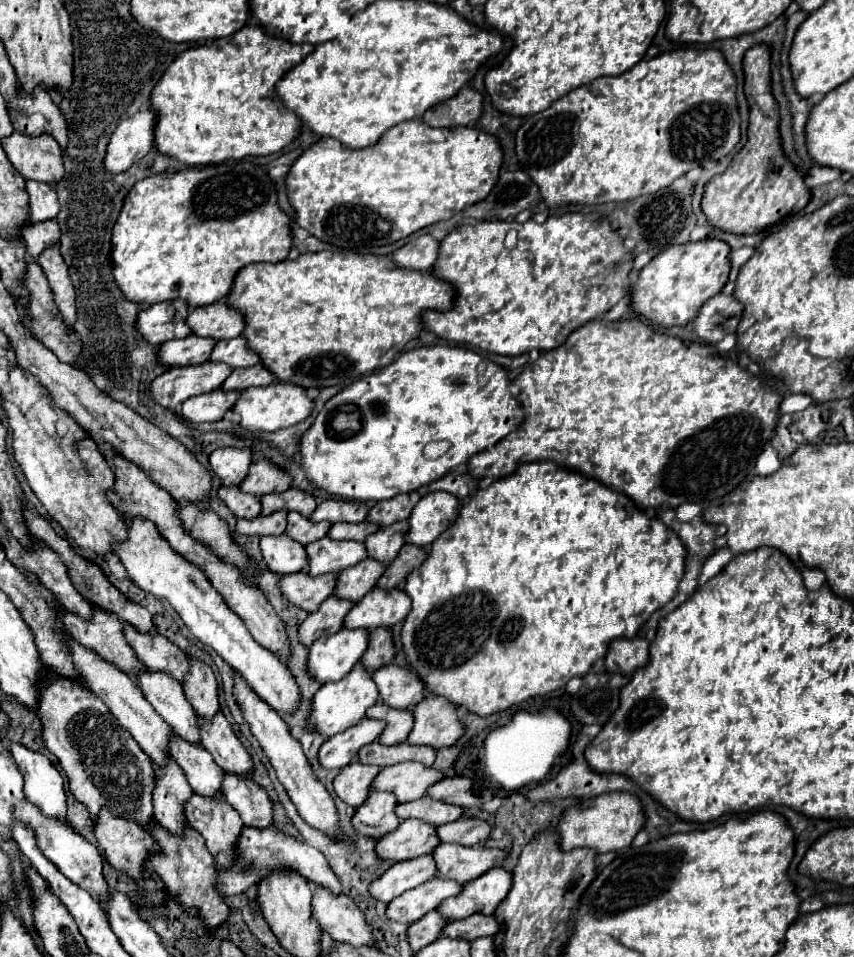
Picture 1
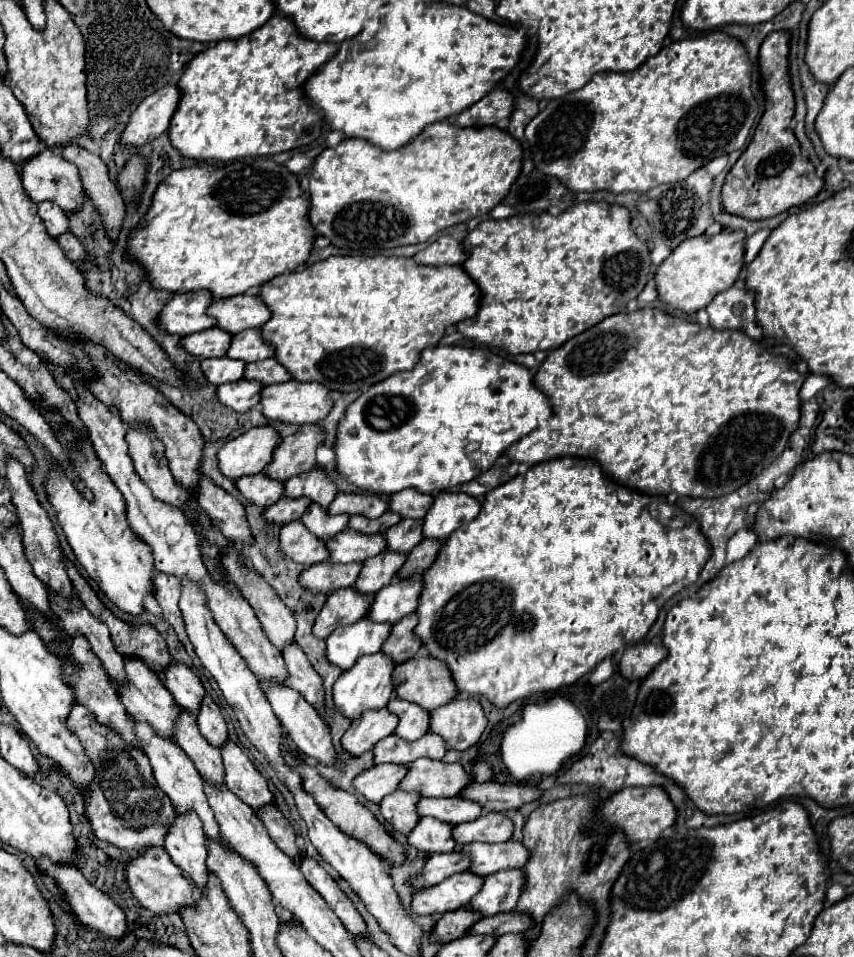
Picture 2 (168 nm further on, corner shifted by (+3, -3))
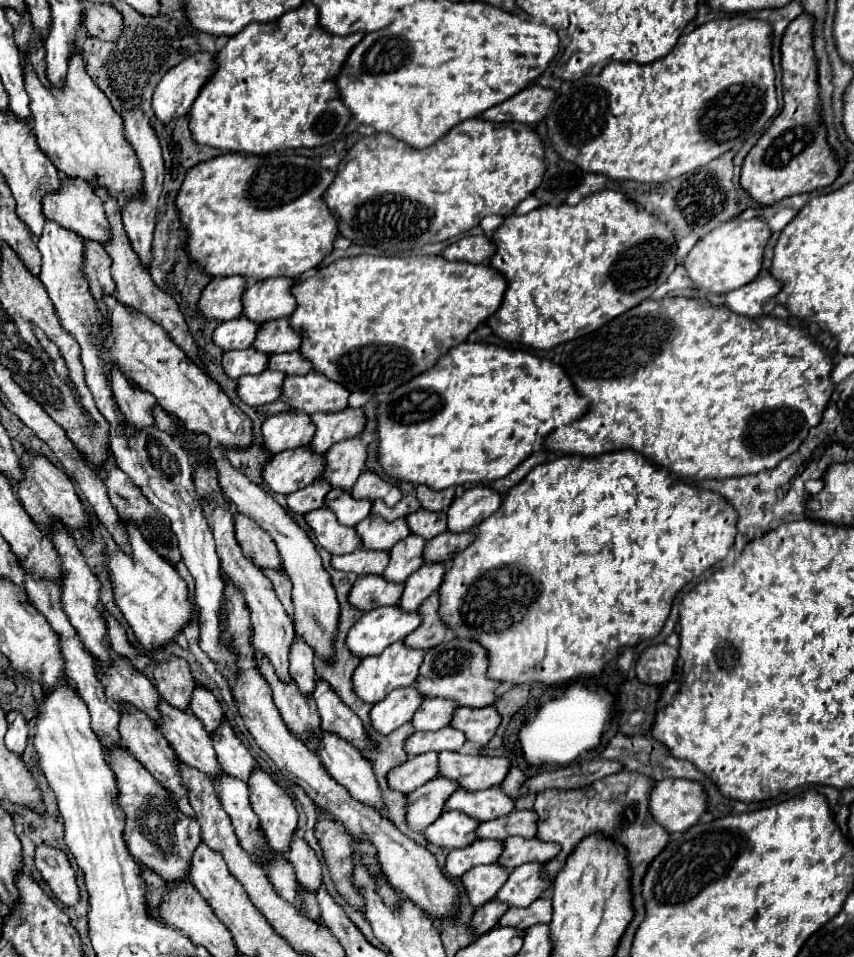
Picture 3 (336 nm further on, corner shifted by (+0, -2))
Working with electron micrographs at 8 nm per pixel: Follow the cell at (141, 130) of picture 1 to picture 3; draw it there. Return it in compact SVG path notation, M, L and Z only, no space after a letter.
M215 54L189 56L171 68L153 92L151 108L163 124L185 116L195 102L201 86L215 72Z

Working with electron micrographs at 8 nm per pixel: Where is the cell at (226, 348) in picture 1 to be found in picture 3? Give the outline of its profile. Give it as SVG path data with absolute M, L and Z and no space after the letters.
M287 318L269 320L261 324L261 328L257 330L255 342L251 346L263 354L293 352L299 348L299 334L295 336L295 332L289 328Z

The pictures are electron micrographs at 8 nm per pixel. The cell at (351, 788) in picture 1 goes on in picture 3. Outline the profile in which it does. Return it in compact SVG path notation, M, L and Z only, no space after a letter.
M425 752L391 768L387 774L387 784L395 792L409 794L427 780L433 780L435 776L437 776L437 754Z

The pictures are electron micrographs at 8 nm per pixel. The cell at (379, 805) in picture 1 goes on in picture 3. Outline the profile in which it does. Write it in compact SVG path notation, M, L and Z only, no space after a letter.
M435 778L423 786L419 786L415 792L407 794L405 802L405 816L407 826L413 832L423 832L433 820L439 818L443 812L445 800L455 792L459 786L453 780Z

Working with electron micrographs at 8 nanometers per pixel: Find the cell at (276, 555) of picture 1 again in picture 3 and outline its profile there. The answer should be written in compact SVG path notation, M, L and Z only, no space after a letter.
M319 508L305 514L305 522L309 528L317 534L317 542L331 554L347 554L355 552L359 548L359 536L355 534L355 528L341 526L335 518L335 514L327 508Z

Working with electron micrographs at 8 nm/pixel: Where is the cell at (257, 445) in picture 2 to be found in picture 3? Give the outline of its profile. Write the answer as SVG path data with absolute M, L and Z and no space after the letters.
M283 412L267 418L261 428L263 448L269 454L305 446L313 438L313 424L307 414Z

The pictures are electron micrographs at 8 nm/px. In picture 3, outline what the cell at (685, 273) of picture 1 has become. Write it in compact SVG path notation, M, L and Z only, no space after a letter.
M751 218L745 222L731 220L715 228L705 238L701 238L687 254L683 266L697 290L703 290L707 294L729 294L731 290L749 284L757 276L757 272L761 270L763 248L767 240L769 240L767 220L763 218Z

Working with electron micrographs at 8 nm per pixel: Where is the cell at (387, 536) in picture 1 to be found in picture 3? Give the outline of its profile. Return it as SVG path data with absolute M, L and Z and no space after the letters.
M423 508L413 512L411 516L407 516L407 524L409 524L409 530L413 534L419 534L425 540L431 540L437 534L447 530L445 512L429 512L429 510L423 510Z

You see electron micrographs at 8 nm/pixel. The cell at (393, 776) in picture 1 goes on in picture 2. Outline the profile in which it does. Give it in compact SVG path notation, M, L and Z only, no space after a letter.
M420 757L410 765L408 777L404 777L400 789L420 791L424 797L454 797L472 781L474 777L466 773L460 763L444 763Z

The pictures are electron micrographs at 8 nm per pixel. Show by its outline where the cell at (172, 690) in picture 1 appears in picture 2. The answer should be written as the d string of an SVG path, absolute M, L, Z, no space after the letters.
M182 711L176 721L176 743L184 749L184 753L194 761L200 777L212 785L224 785L224 763L218 749L212 749L204 737L200 737L196 717Z

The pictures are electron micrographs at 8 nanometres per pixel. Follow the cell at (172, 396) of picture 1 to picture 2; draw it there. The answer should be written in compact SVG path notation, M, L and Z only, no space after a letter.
M212 357L202 361L202 371L212 385L222 385L228 381L240 381L244 377L244 361L228 359L228 357Z

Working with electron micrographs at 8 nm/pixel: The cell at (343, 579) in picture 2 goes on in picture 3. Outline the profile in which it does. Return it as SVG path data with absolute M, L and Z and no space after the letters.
M357 548L351 554L345 556L333 556L331 566L341 572L353 572L357 576L365 574L381 574L389 562L389 552L377 552L377 550L363 550Z

